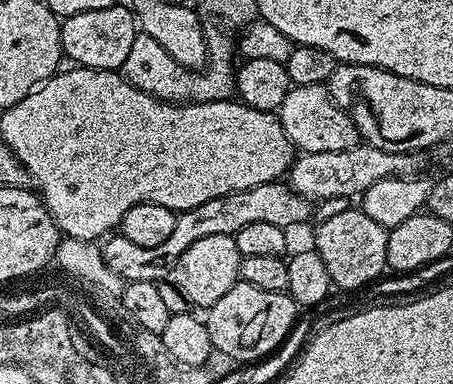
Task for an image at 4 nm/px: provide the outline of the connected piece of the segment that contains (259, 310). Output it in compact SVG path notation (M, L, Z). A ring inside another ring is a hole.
M241 280L230 287L230 291L226 291L226 295L222 295L222 299L211 305L206 313L213 350L217 354L225 353L233 357L236 363L258 362L276 352L287 340L297 320L298 306L287 292L262 291Z

